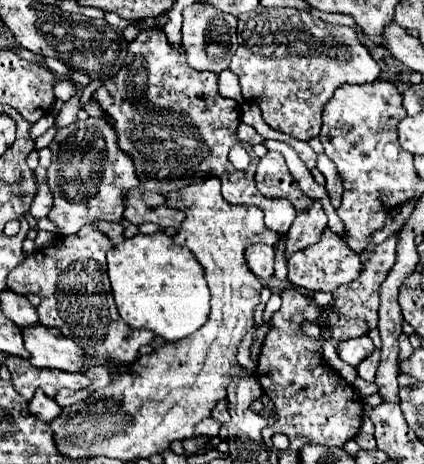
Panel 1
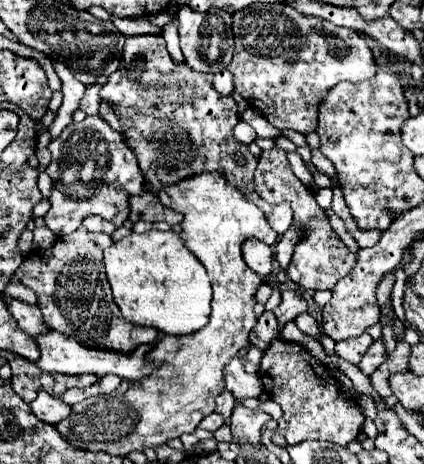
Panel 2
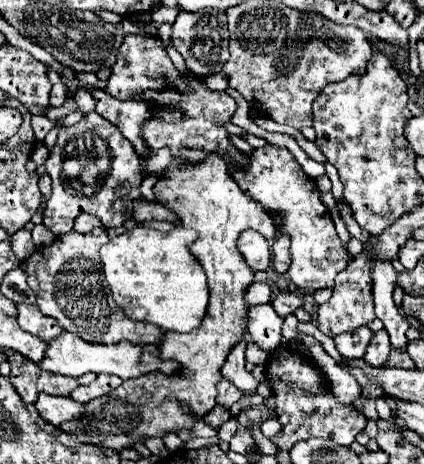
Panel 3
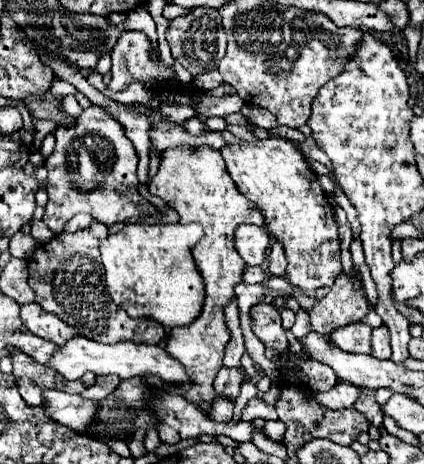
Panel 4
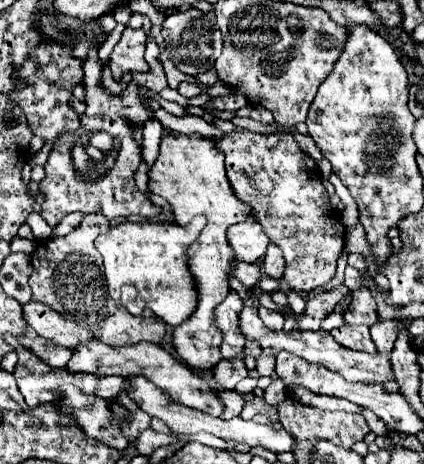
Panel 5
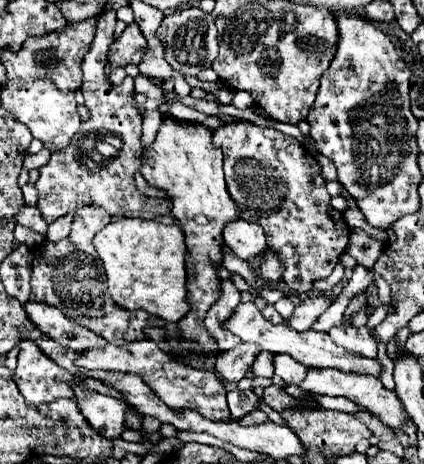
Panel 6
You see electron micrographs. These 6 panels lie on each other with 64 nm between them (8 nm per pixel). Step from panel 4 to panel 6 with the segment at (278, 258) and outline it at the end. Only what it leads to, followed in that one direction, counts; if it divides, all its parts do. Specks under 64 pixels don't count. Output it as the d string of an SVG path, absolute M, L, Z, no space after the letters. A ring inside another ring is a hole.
M268 252L264 256L264 262L260 266L260 276L268 284L274 284L274 282L278 282L282 278L282 266L280 266L280 260L278 260L278 256L274 252Z

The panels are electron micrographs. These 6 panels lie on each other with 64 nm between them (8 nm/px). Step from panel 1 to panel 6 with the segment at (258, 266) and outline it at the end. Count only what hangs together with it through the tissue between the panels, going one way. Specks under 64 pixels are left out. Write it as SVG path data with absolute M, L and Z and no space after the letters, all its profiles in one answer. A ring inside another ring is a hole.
M234 220L224 228L224 242L226 246L242 260L252 260L266 250L266 236L260 224Z

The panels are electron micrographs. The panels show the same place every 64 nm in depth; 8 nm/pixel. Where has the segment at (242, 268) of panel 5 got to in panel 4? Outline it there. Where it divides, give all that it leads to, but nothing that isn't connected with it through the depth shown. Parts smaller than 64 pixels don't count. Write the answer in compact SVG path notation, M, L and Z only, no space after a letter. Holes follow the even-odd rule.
M248 266L244 274L246 274L244 276L244 282L246 284L256 284L256 282L264 282L266 280L266 272L260 266Z

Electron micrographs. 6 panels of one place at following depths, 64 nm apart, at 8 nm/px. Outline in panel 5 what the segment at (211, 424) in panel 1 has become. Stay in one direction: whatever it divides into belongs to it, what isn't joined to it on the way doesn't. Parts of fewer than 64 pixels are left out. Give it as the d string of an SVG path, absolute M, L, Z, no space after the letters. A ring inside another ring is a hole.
M220 390L220 400L224 400L224 416L220 416L222 420L240 416L244 402L246 402L244 396L240 396L238 392L228 392L228 390Z

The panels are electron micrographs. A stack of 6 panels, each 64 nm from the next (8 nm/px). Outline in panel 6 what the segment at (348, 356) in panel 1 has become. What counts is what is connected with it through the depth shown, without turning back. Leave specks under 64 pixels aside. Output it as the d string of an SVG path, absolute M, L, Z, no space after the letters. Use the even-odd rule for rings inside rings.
M338 326L338 328L332 328L328 334L332 336L332 340L338 346L350 348L350 350L358 352L360 356L376 358L376 354L378 354L376 340L370 336L370 332L368 332L366 326L360 326L360 328L354 328L354 326Z

